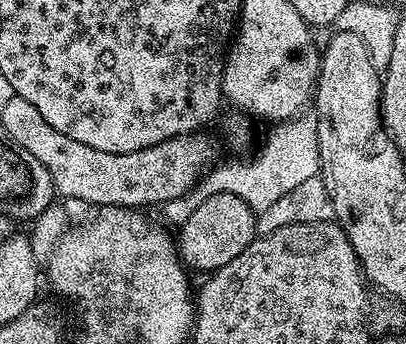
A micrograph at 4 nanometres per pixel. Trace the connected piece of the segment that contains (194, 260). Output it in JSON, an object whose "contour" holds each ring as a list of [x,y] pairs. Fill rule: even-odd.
{"contour":[[[220,193],[211,195],[211,199],[199,203],[199,207],[186,212],[185,222],[181,225],[181,234],[176,234],[177,254],[186,270],[198,269],[201,275],[214,273],[219,267],[231,263],[235,255],[242,253],[258,236],[257,216],[239,195]]]}

